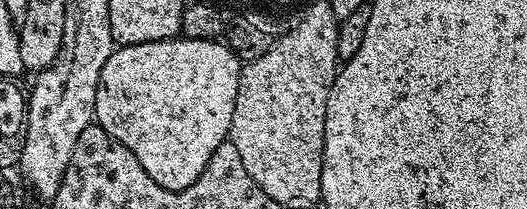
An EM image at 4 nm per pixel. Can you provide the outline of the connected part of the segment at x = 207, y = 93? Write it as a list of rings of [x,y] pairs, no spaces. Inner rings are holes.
[[[177,37],[142,45],[117,46],[106,65],[102,65],[102,77],[98,77],[94,122],[106,129],[114,141],[126,145],[126,149],[138,157],[138,165],[142,165],[162,189],[181,191],[200,176],[214,149],[229,138],[241,70],[239,54],[233,48],[231,51],[224,41],[214,39]]]

